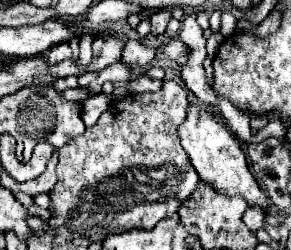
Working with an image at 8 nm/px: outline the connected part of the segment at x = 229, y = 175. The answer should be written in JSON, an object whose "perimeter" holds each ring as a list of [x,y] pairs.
{"perimeter":[[[190,106],[188,116],[180,124],[178,132],[180,132],[182,148],[186,150],[190,162],[196,168],[202,182],[212,186],[220,196],[240,196],[248,202],[248,208],[258,206],[258,208],[262,208],[264,214],[268,214],[268,210],[270,210],[268,196],[264,194],[264,190],[256,184],[254,176],[250,174],[240,140],[220,120],[214,120],[214,116],[210,116],[204,108]]]}

